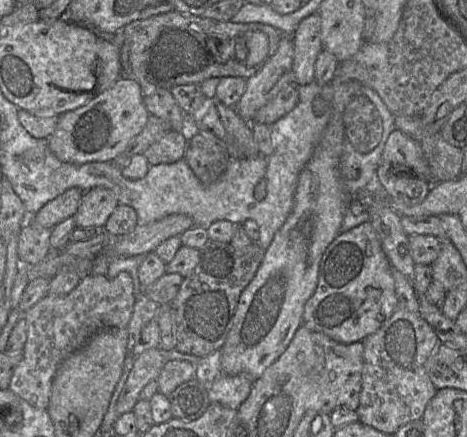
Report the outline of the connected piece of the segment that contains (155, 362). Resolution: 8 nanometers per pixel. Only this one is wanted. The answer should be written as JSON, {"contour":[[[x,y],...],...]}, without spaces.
{"contour":[[[152,348],[135,358],[123,390],[117,400],[117,418],[132,412],[139,400],[142,389],[151,381],[156,381],[166,360],[159,348]]]}

